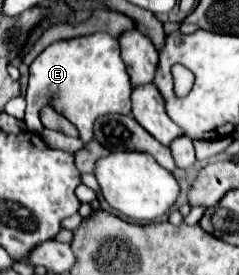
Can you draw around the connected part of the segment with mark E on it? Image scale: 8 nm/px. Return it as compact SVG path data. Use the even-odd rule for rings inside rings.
M93 33L67 41L57 41L41 51L29 67L27 85L27 113L25 125L29 131L37 131L37 117L45 105L51 105L57 113L65 115L77 129L79 137L87 143L93 139L93 123L101 115L131 113L131 83L121 59L119 41L109 33Z

